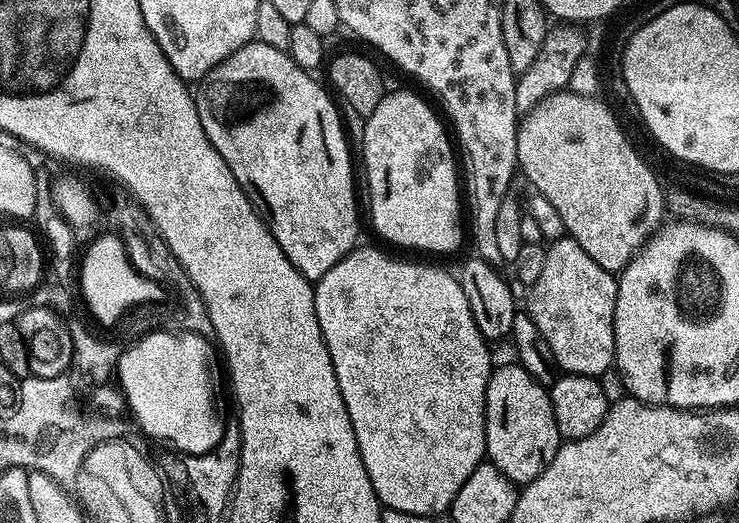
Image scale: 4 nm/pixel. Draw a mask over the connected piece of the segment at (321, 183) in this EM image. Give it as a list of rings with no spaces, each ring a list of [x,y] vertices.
[[[253,40],[210,70],[199,81],[197,88],[200,89],[195,89],[194,95],[206,138],[210,138],[214,150],[226,158],[226,166],[230,166],[234,178],[238,178],[238,186],[268,223],[278,246],[282,246],[282,254],[290,258],[306,279],[315,282],[357,247],[360,212],[356,209],[352,156],[348,153],[340,116],[332,105],[329,89],[312,76],[315,75],[309,69],[297,66],[287,52]]]

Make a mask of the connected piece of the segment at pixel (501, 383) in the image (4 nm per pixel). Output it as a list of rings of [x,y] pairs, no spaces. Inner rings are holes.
[[[518,362],[511,363],[504,364],[501,368],[499,365],[493,371],[486,390],[484,403],[484,433],[488,439],[486,456],[493,466],[502,470],[502,474],[506,474],[506,478],[512,480],[513,484],[523,486],[538,478],[538,474],[542,474],[542,470],[550,466],[554,454],[558,454],[562,441],[558,422],[554,422],[554,406],[549,389],[543,388]]]

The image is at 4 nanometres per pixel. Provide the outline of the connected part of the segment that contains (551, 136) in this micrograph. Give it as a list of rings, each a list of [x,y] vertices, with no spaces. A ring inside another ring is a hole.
[[[571,90],[555,92],[523,113],[516,129],[516,162],[522,176],[524,172],[538,195],[558,210],[565,233],[607,272],[623,272],[632,257],[644,247],[644,241],[665,219],[665,189],[660,188],[647,162],[636,153],[615,114],[596,96],[579,96]],[[643,216],[644,224],[639,224]]]

